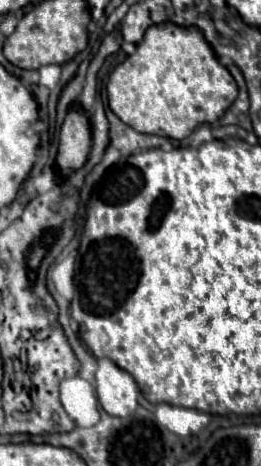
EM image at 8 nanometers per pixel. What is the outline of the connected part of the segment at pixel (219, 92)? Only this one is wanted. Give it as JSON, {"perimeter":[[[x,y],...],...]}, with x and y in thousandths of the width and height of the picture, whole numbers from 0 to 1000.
{"perimeter":[[[605,49],[552,71],[521,114],[437,144],[406,195],[421,234],[521,281],[705,298],[759,268],[843,255],[897,221],[912,182],[759,58]]]}

